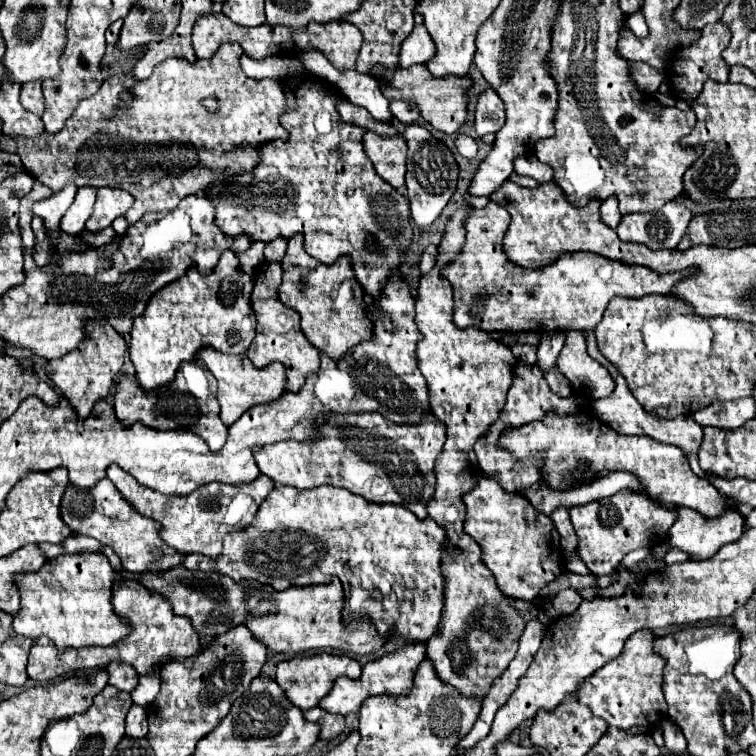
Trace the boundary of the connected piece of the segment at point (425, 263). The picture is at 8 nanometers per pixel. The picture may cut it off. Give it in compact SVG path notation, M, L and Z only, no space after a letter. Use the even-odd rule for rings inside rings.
M429 244L425 250L423 250L423 256L421 256L421 274L423 272L429 272L433 266L435 266L435 260L437 260L437 246Z

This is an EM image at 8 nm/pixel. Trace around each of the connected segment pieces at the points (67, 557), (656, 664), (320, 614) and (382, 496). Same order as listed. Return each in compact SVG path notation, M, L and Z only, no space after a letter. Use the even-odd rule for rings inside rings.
M61 554L47 560L39 572L19 574L15 582L21 588L21 608L13 620L13 630L17 634L33 640L47 636L59 650L63 650L67 646L111 646L131 632L129 622L113 610L111 596L115 570L105 554Z
M639 630L629 640L619 658L605 664L603 670L591 674L587 684L577 694L581 704L587 704L595 716L603 718L609 726L615 728L633 728L643 726L655 730L667 718L667 704L663 698L663 666L665 660L653 650L655 634L651 630Z
M175 566L165 572L143 572L131 574L127 570L119 572L123 578L137 580L147 586L151 594L161 594L171 604L177 616L191 618L193 628L201 636L219 636L229 628L245 624L255 640L263 642L271 652L303 654L309 650L341 650L353 654L371 654L377 652L387 640L383 640L367 620L343 626L341 608L343 608L343 590L339 580L333 580L325 586L293 586L283 592L271 590L269 584L255 580L235 582L229 576L217 572L193 572L185 566Z
M377 412L335 416L335 420L331 420L331 424L327 424L327 428L323 428L323 444L321 444L319 458L317 458L317 452L313 454L311 446L307 446L309 448L307 468L293 468L293 466L301 466L299 456L297 456L297 462L293 462L291 468L273 472L273 476L277 474L277 480L275 480L277 484L287 484L297 490L309 490L309 488L315 488L321 484L347 488L349 492L359 494L369 502L401 504L407 510L411 510L415 516L427 518L427 504L433 500L433 494L435 494L435 470L433 468L435 468L437 456L443 452L443 444L445 444L445 426L441 424L441 428L439 428L439 420L433 414L429 414L427 420L421 420L415 426L389 422L383 416L379 416Z

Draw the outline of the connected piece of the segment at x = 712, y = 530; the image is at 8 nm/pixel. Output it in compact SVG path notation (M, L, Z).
M679 508L679 518L671 526L667 541L655 548L651 548L650 553L656 559L662 560L670 548L679 548L679 550L687 552L691 560L705 560L709 556L715 556L715 552L719 552L719 548L723 544L735 542L743 534L743 524L745 524L745 520L735 508L727 510L727 514L723 514L719 518L701 518L699 514L693 514L687 508Z

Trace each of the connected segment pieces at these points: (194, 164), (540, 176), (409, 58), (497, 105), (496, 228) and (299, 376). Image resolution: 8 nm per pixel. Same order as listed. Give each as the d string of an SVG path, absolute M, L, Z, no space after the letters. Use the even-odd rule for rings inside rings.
M223 44L209 60L195 60L193 64L189 64L185 58L165 60L153 70L153 74L147 80L141 80L139 84L131 84L131 74L107 78L91 98L85 98L77 104L73 116L67 120L61 132L57 134L43 132L37 138L23 138L23 148L21 148L21 138L15 138L11 140L15 148L7 144L7 148L3 150L17 152L23 158L27 172L41 184L49 186L53 192L59 192L69 182L69 176L79 188L109 186L109 188L127 190L135 198L133 208L129 208L129 212L125 214L129 224L137 222L147 212L171 212L183 196L203 194L205 186L213 182L213 172L219 180L227 178L227 172L231 176L253 172L253 168L257 168L259 162L261 144L275 138L287 138L287 130L279 124L281 114L285 114L287 110L283 84L279 80L263 78L263 76L267 74L265 70L275 70L277 78L299 76L299 74L307 74L305 66L297 58L271 56L267 60L255 62L249 56L241 58L241 54L243 48L239 44ZM125 84L131 84L131 88L135 88L135 104L131 104L131 108L127 108L127 112L121 112L119 116L109 116L111 112L115 112L119 92L125 88ZM207 98L217 100L219 108L215 112L205 110L203 100Z
M523 154L519 156L519 160L515 160L515 172L523 174L523 176L531 176L537 182L547 182L551 180L551 168L543 162L537 160L535 154Z
M419 24L413 28L411 36L407 36L401 42L399 68L409 68L413 64L425 64L433 54L435 54L435 44L433 44L425 24Z
M483 90L477 98L477 108L475 108L475 130L477 136L481 138L483 134L497 132L503 126L505 120L505 110L501 98L491 90Z
M489 202L483 210L473 210L465 228L467 228L467 240L461 250L461 254L451 260L441 272L449 280L449 284L455 290L455 308L453 308L453 322L459 328L479 326L485 332L535 332L539 336L553 334L553 332L565 332L569 328L577 330L593 330L605 312L605 306L613 296L623 298L641 298L647 294L669 294L683 278L691 276L695 268L687 268L683 272L667 272L659 274L643 266L631 266L619 260L609 260L599 254L591 252L565 252L555 260L553 264L547 264L545 268L519 268L517 264L511 264L507 260L507 254L503 250L503 236L507 232L507 220L511 216L501 204Z
M265 262L255 274L255 288L251 294L251 306L257 316L257 336L253 338L251 348L247 350L247 356L253 362L253 366L257 366L257 368L269 366L271 362L285 364L287 366L287 390L299 392L301 386L305 384L307 374L319 372L321 354L317 348L311 346L311 342L301 332L299 314L293 308L287 308L277 298L281 276L283 276L283 270L281 270L281 264L277 264L277 262Z

